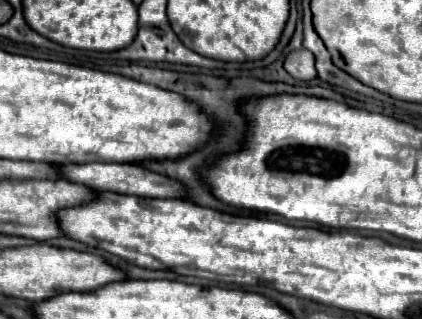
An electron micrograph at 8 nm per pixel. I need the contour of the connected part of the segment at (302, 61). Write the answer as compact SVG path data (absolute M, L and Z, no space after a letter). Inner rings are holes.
M296 50L296 52L290 52L288 58L284 60L284 70L296 78L296 80L312 80L316 78L316 60L314 60L314 54L308 52L308 50Z

